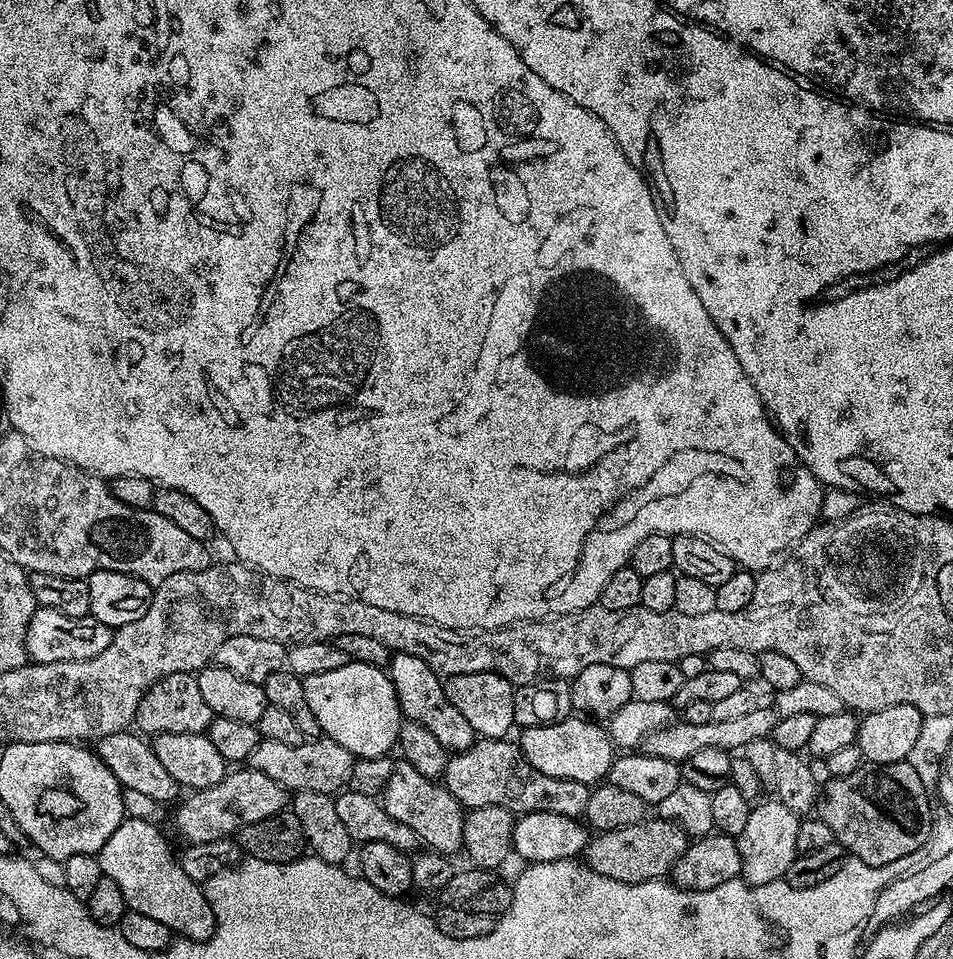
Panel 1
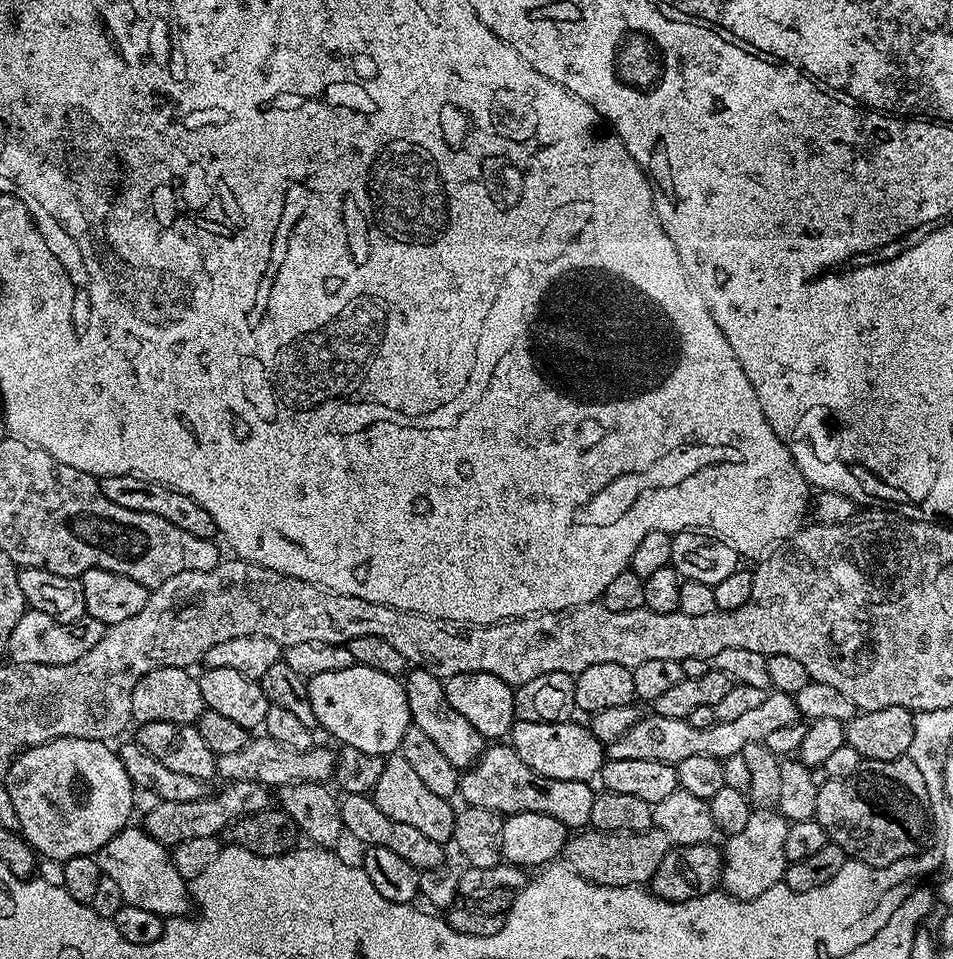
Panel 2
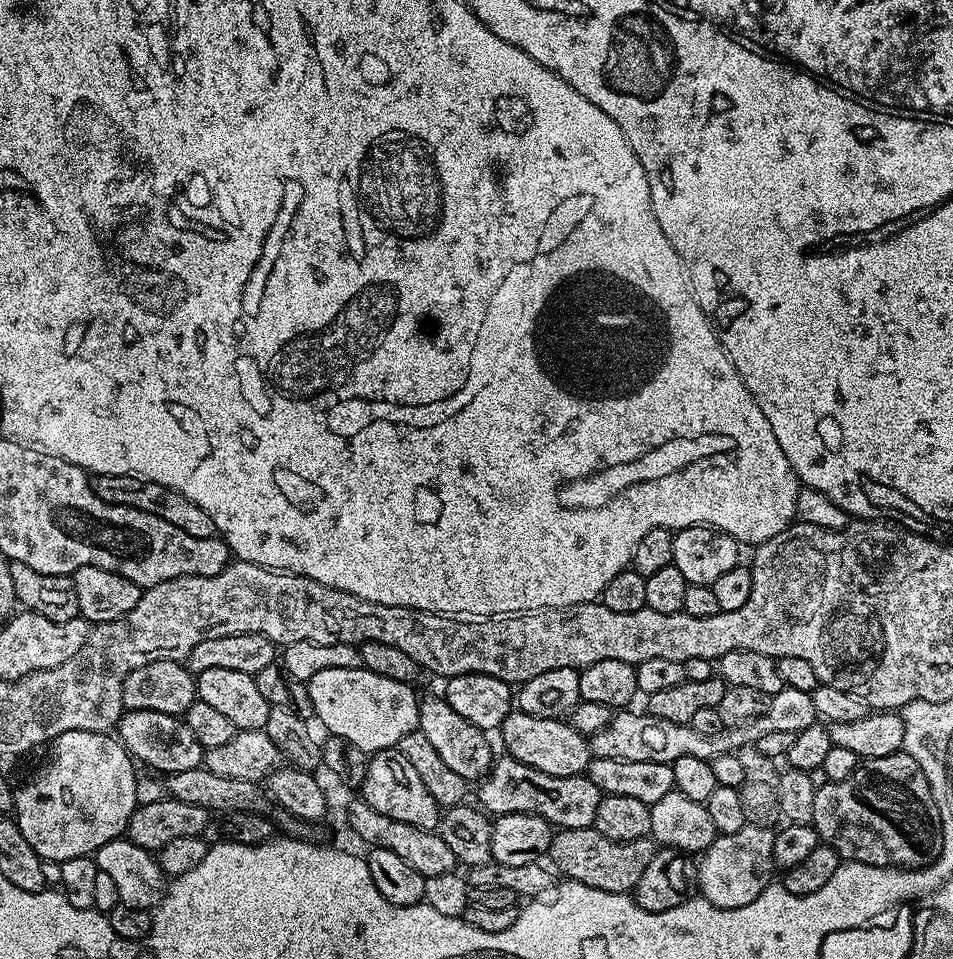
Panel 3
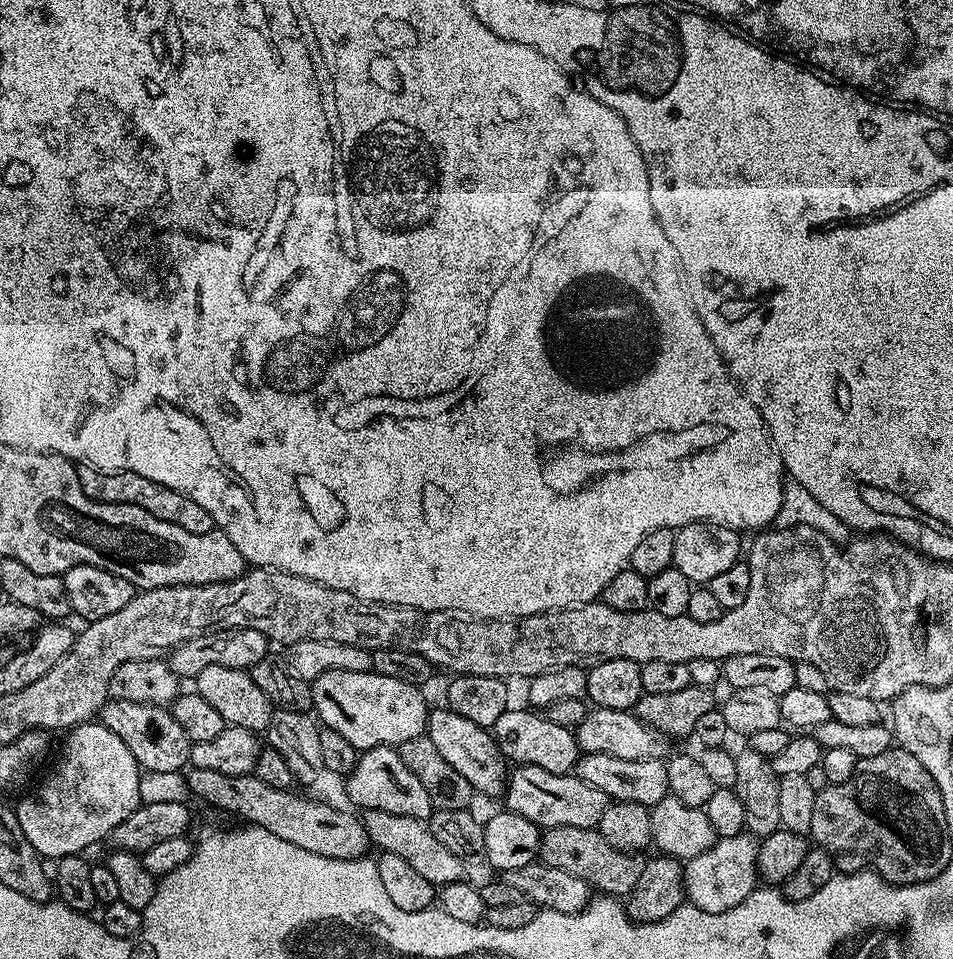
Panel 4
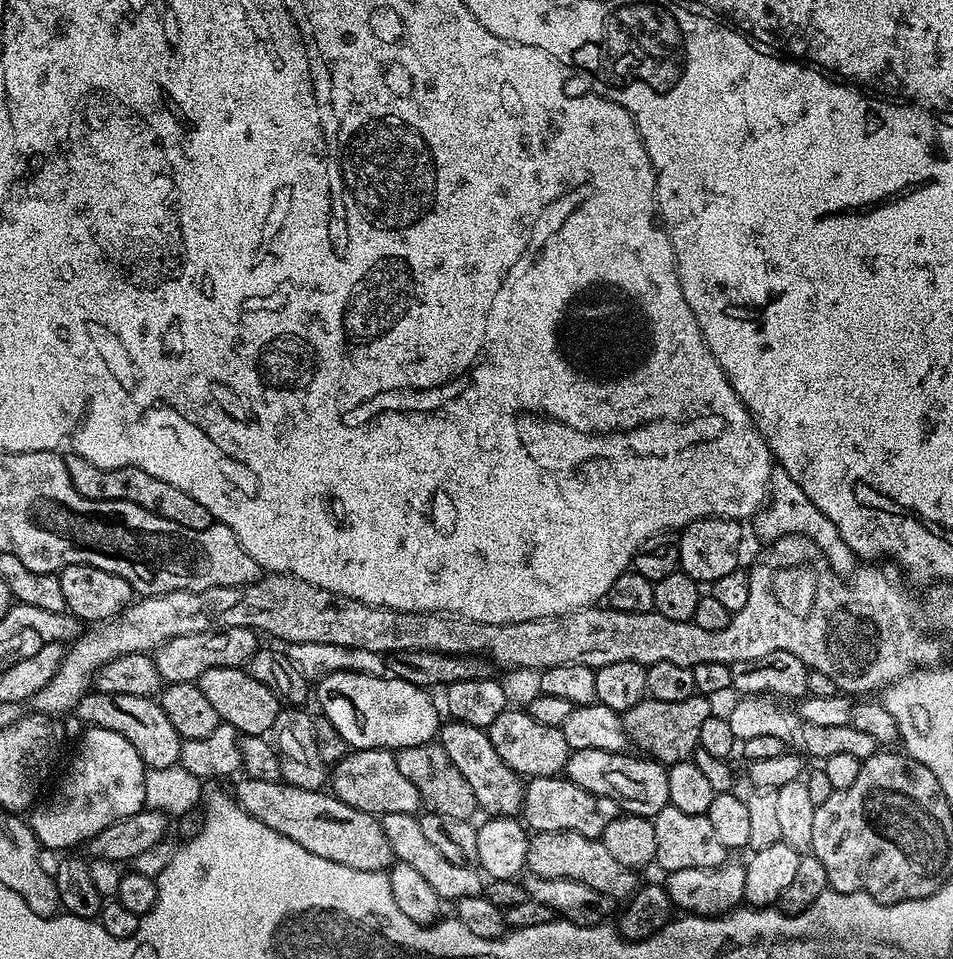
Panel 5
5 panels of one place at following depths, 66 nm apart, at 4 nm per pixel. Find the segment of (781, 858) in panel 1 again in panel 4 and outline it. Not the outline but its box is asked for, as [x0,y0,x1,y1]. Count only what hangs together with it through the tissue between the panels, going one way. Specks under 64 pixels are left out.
[684,835,760,914]

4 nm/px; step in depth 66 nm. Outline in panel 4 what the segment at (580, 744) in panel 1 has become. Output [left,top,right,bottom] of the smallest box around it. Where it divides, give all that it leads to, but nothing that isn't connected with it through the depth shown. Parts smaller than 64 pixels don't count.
[490,707,582,774]

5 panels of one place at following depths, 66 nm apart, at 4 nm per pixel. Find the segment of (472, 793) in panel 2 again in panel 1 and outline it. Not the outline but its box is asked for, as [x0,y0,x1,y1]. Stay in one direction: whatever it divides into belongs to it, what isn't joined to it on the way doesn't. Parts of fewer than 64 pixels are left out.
[442,738,592,817]

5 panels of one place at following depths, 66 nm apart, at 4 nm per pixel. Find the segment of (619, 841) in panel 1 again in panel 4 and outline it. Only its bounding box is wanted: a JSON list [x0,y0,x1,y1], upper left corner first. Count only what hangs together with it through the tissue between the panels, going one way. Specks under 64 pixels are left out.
[538,826,645,898]

